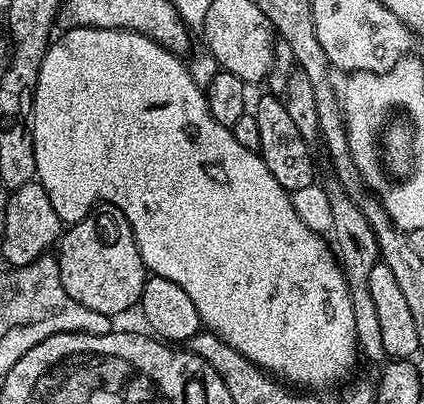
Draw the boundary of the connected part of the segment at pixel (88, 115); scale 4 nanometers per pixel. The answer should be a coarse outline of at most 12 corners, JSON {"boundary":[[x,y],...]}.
{"boundary":[[48,45],[35,176],[295,388],[360,360],[340,259],[188,63]]}

